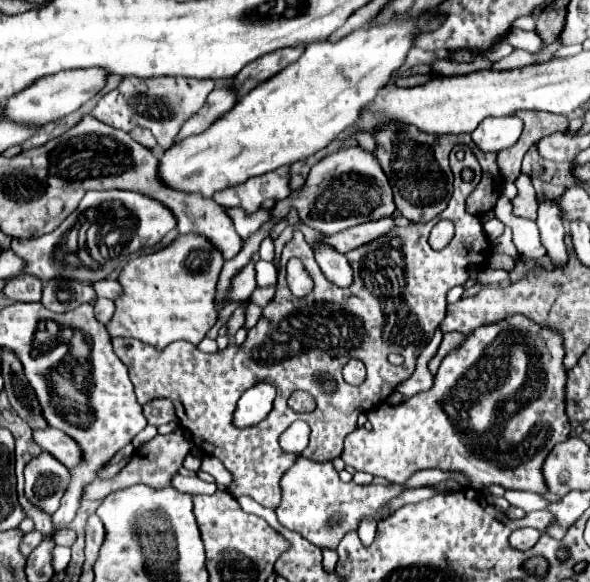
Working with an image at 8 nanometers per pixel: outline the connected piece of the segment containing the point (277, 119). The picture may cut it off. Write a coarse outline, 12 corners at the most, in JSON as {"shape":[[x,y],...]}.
{"shape":[[419,17],[309,45],[161,179],[211,197],[307,159],[405,63]]}

